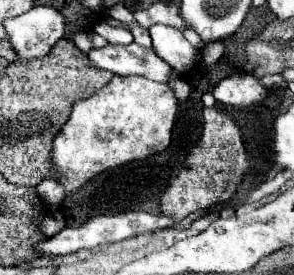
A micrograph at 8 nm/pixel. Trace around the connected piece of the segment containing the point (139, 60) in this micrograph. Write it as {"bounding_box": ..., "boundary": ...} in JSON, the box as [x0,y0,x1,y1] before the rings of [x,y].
{"bounding_box":[88,42,172,82],"boundary":[[[136,42],[128,46],[106,44],[88,52],[88,60],[94,68],[108,70],[118,76],[144,76],[154,82],[168,82],[172,66],[164,62],[152,48],[144,48]]]}

